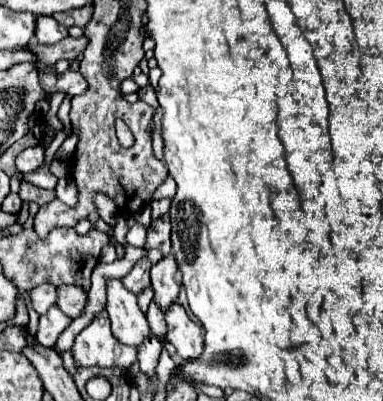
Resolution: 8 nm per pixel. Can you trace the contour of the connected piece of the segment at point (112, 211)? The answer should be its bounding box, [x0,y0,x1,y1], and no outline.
[93,194,119,226]

